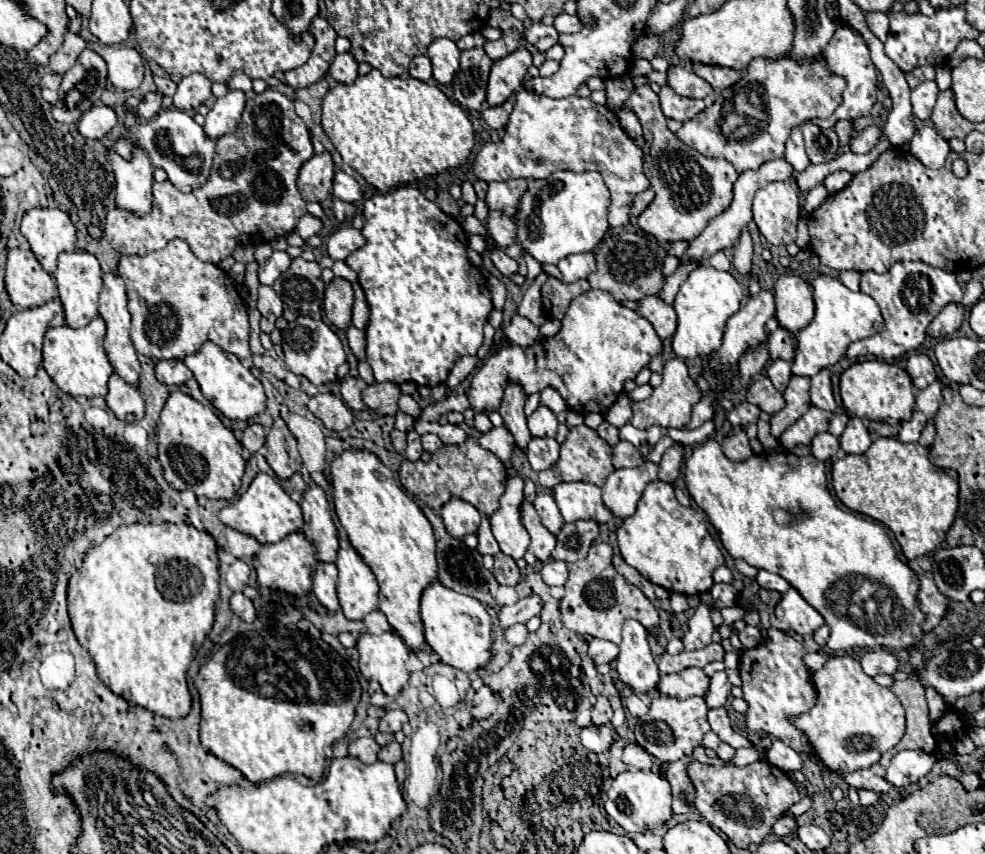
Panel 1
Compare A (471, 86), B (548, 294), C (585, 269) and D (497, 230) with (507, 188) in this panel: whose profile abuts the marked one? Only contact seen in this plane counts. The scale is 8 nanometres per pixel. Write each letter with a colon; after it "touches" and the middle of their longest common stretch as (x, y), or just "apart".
A: apart
B: apart
C: apart
D: touches (501, 212)

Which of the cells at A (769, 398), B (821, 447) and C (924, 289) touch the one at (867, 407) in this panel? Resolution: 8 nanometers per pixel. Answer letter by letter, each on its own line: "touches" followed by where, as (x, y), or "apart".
A: apart
B: apart
C: touches (872, 359)

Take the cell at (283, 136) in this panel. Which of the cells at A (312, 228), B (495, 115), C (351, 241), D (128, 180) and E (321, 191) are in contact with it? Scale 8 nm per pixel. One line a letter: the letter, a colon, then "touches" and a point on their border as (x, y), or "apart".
A: touches (299, 221)
B: apart
C: apart
D: touches (137, 215)
E: touches (296, 179)

